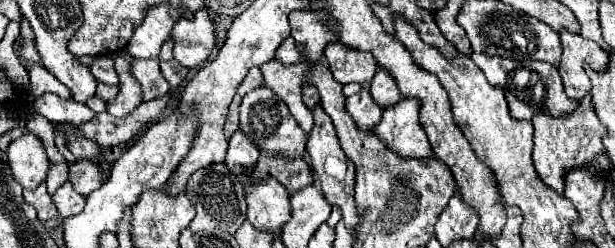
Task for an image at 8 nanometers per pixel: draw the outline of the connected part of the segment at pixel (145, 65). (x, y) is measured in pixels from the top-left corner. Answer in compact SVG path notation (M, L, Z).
M134 58L131 64L131 74L141 82L143 101L163 97L170 90L170 85L163 80L159 72L158 59Z

